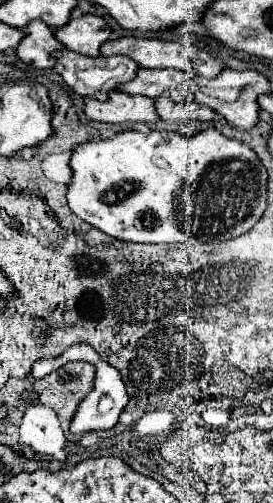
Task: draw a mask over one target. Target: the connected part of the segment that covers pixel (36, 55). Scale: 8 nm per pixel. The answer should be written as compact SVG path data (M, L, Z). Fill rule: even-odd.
M33 20L25 28L25 38L17 46L17 56L25 64L33 64L35 68L53 68L55 66L55 56L53 52L63 50L65 46L55 38L55 30L47 26L45 22Z

